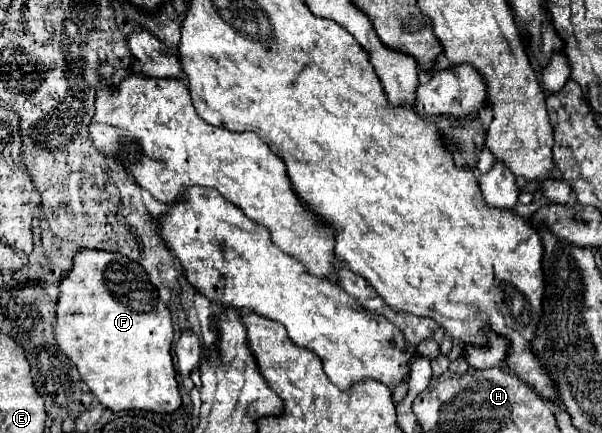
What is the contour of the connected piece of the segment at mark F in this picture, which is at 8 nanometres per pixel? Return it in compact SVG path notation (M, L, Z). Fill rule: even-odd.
M90 250L76 252L72 270L60 282L60 298L56 310L56 344L62 354L78 368L82 380L88 384L92 396L108 410L150 410L160 414L174 412L182 400L172 362L172 320L168 308L160 302L158 290L148 280L140 264L120 252Z

